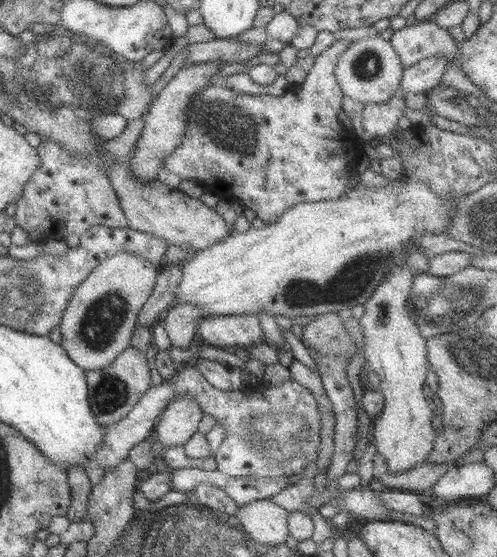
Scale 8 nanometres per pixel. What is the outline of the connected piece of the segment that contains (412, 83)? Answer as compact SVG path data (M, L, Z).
M434 55L418 61L414 66L404 68L400 93L425 93L427 89L437 87L447 64L448 59L445 56Z

